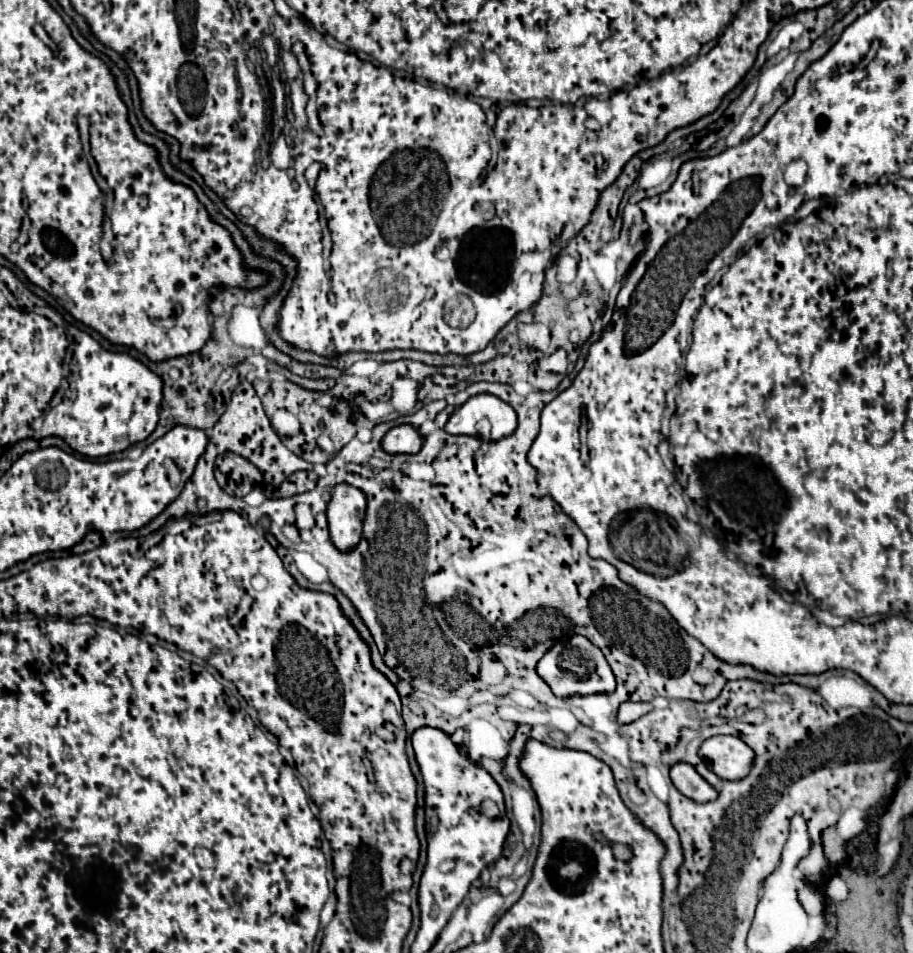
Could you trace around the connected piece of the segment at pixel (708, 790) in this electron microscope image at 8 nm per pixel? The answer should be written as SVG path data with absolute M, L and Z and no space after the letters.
M675 764L671 768L671 780L683 796L695 802L709 802L717 798L717 792L695 772L691 764Z

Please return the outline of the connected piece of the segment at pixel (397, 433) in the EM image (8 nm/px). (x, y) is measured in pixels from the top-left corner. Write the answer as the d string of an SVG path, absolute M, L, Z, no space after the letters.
M401 424L391 428L381 442L383 450L389 454L415 454L419 452L421 444L423 444L423 438L419 430L413 428L411 424Z

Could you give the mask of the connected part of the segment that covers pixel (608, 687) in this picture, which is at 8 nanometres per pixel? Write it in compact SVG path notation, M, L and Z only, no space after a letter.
M571 636L565 642L555 644L537 664L537 674L547 682L557 698L567 698L573 694L609 694L615 690L615 676L601 654L601 650L583 636Z

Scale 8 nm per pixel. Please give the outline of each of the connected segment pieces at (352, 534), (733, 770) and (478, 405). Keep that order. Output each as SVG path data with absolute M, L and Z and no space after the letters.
M337 484L327 504L329 534L339 550L351 550L361 538L361 524L367 508L367 498L349 484Z
M711 736L699 748L699 756L723 780L739 780L749 774L753 750L737 736Z
M493 394L471 396L465 404L455 408L445 430L449 434L469 434L481 440L499 440L517 428L515 410Z

